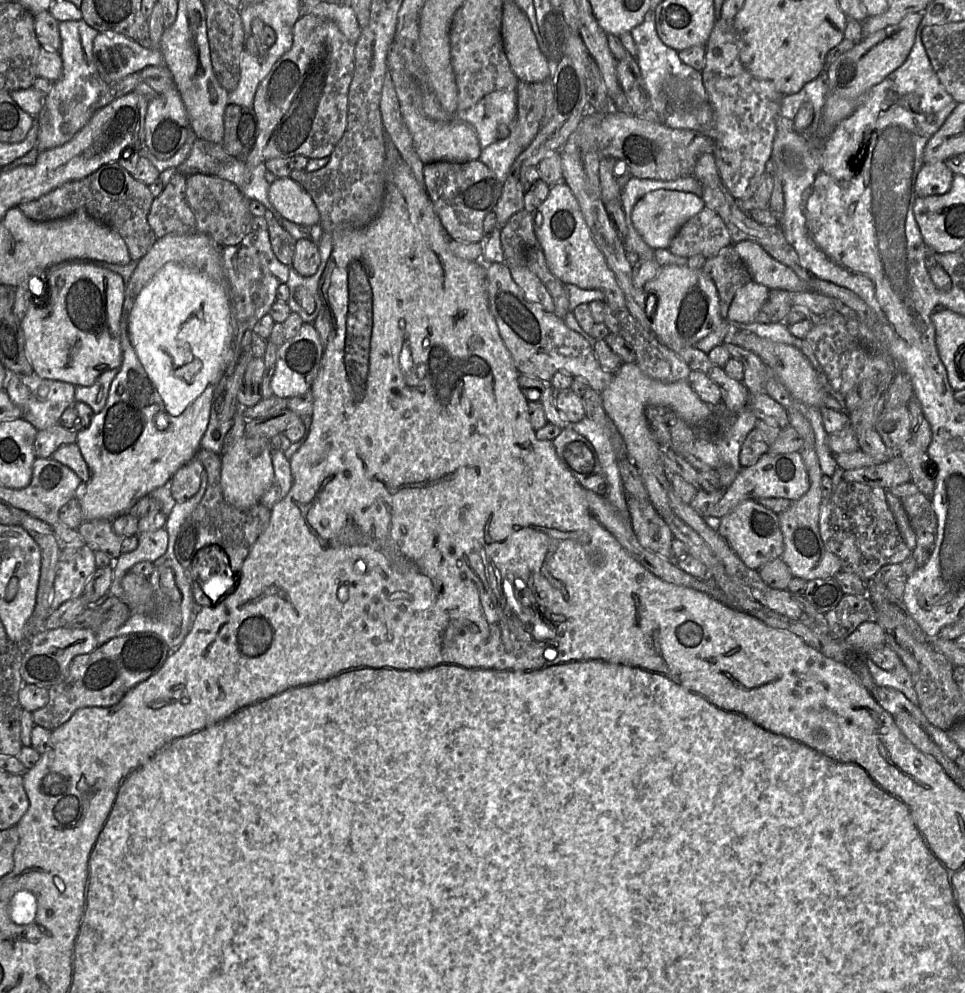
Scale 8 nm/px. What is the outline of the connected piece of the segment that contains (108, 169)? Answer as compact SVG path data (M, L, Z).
M110 162L83 179L65 183L40 198L23 202L17 207L35 222L48 222L68 217L76 211L84 211L115 230L125 242L130 258L138 261L157 239L147 222L153 199L147 185L135 180L118 162Z

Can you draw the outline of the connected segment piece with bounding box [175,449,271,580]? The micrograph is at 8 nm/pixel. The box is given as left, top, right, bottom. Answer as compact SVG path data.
M201 449L198 451L196 459L204 467L208 477L208 486L197 507L181 526L175 543L175 556L189 575L195 554L205 546L216 544L227 554L230 567L236 574L237 580L252 546L269 524L271 510L261 503L249 508L236 508L227 503L221 488L221 455Z

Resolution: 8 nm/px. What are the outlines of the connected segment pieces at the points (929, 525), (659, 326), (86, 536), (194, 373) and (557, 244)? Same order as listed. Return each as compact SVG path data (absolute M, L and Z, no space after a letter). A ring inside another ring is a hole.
M922 492L901 499L913 530L924 530L936 535L937 516L931 500Z
M679 265L663 266L653 279L645 283L643 290L646 295L653 293L655 296L657 303L650 319L650 331L664 346L666 343L693 346L725 322L720 314L716 286L701 269Z
M105 519L83 521L78 527L86 545L93 551L103 551L112 560L122 554L134 551L138 546L136 535L130 537L118 536L112 526L112 521Z
M169 263L160 269L137 296L129 314L129 339L148 377L161 395L168 413L179 416L188 406L193 406L194 403L189 403L191 395L198 390L205 390L208 380L224 364L231 314L235 316L227 282L202 276L178 263Z
M551 186L546 200L532 214L534 232L551 273L564 284L572 284L585 290L600 290L605 295L604 301L607 305L612 308L625 308L624 293L597 246L569 186Z

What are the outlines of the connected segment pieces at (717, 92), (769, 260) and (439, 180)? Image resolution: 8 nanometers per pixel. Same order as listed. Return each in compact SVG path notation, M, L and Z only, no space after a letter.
M717 19L705 46L705 67L701 71L716 121L714 151L721 183L738 201L750 200L756 193L762 176L767 173L780 101L784 97L774 84L754 78L742 65L739 57L738 36L733 22Z
M745 240L731 245L748 268L753 281L764 285L769 290L809 291L792 269L775 260L754 241Z
M479 159L469 162L433 162L424 165L424 187L450 239L480 242L483 220L494 210L504 184Z

